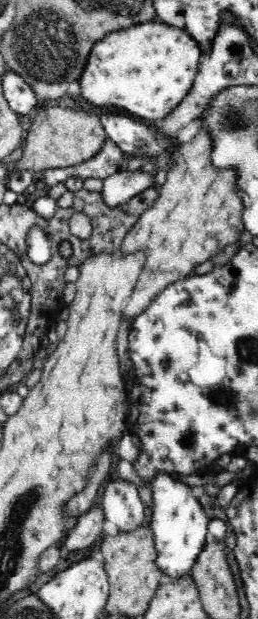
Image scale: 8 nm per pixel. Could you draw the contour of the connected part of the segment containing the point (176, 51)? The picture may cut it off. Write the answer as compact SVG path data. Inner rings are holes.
M143 22L103 38L89 58L85 74L81 78L82 99L78 103L85 107L99 106L109 111L120 112L144 122L163 119L187 96L192 89L204 52L187 29L181 29L165 22Z

